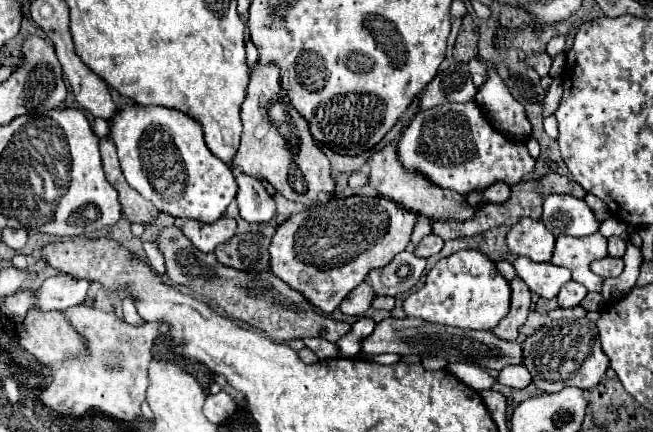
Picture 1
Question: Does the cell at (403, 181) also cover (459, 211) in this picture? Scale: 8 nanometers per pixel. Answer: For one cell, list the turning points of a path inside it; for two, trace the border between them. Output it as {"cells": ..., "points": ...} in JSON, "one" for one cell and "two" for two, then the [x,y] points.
{"cells":"one","points":[[447,204]]}

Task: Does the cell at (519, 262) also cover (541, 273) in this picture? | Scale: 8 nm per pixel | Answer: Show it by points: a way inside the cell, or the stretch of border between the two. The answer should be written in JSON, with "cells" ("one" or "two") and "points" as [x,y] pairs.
{"cells":"one","points":[[531,268]]}

